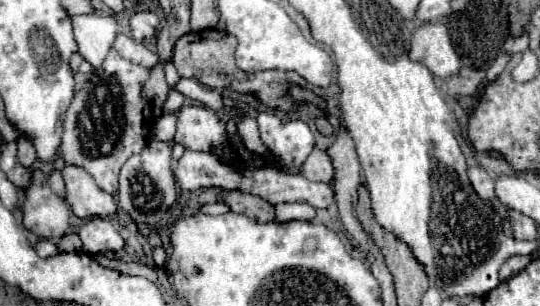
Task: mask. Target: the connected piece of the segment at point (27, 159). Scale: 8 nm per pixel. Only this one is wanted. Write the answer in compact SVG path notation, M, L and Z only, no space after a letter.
M19 137L17 139L17 143L19 143L19 163L23 165L23 167L31 167L35 161L37 161L37 153L35 153L35 147L25 139L25 137Z

